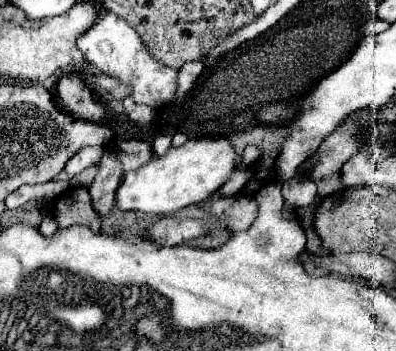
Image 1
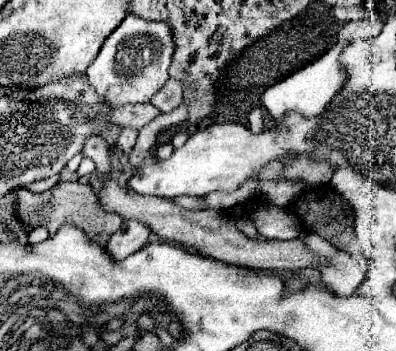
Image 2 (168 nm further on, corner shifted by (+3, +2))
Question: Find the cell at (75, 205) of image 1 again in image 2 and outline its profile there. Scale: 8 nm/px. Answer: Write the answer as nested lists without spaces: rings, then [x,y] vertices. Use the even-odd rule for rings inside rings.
[[[60,182],[56,184],[54,188],[46,190],[46,192],[40,192],[40,194],[34,194],[34,192],[28,192],[24,188],[20,190],[14,190],[16,194],[16,208],[18,208],[18,218],[36,228],[36,226],[44,226],[48,228],[50,236],[56,234],[56,230],[62,226],[62,224],[74,224],[78,228],[82,228],[90,238],[94,236],[100,236],[100,234],[114,234],[120,230],[122,226],[122,218],[114,212],[106,212],[92,186],[90,184],[80,184],[80,182]]]

